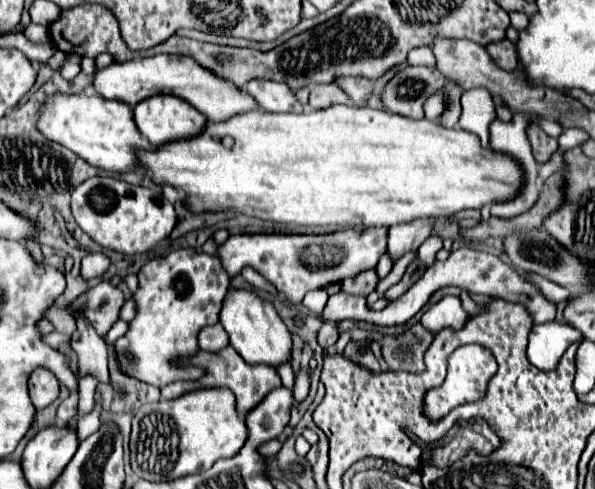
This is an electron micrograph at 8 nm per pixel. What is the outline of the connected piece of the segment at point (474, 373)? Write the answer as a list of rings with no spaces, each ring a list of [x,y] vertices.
[[[463,345],[453,355],[449,355],[449,369],[451,371],[447,371],[447,383],[443,383],[437,389],[431,389],[425,395],[425,411],[431,419],[441,419],[443,413],[449,413],[453,407],[483,397],[487,381],[497,371],[497,363],[489,349],[485,349],[481,345]]]

